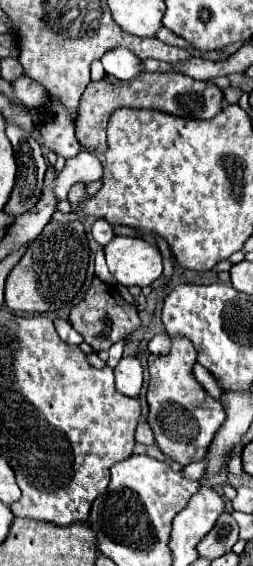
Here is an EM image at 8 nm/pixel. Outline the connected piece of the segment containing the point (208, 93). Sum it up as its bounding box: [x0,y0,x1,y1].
[75,72,223,152]

